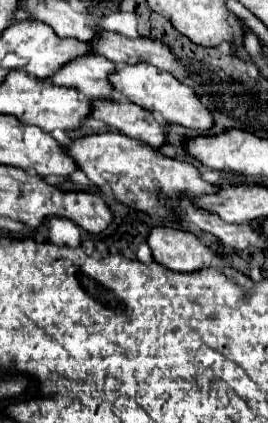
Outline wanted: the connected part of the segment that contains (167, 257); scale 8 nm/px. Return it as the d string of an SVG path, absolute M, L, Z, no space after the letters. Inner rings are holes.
M155 226L147 236L153 260L175 272L195 272L207 268L215 256L213 250L191 234L169 226Z

